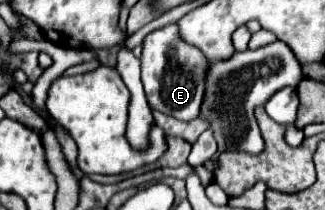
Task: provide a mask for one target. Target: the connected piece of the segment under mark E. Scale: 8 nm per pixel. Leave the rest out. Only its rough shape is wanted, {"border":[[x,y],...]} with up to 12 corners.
{"border":[[177,24],[143,40],[147,102],[199,116],[209,58]]}

